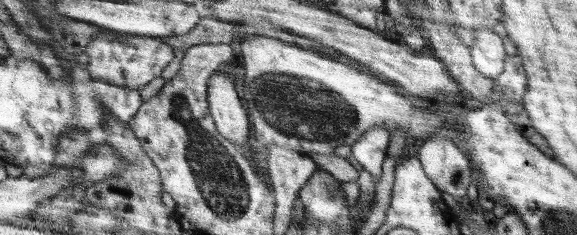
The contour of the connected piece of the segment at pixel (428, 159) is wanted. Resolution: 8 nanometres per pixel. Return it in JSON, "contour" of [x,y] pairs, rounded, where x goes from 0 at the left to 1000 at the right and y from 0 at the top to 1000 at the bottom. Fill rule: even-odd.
{"contour":[[[757,570],[726,609],[724,677],[745,770],[766,817],[808,855],[808,809],[818,774],[818,719],[806,651],[771,579]]]}

